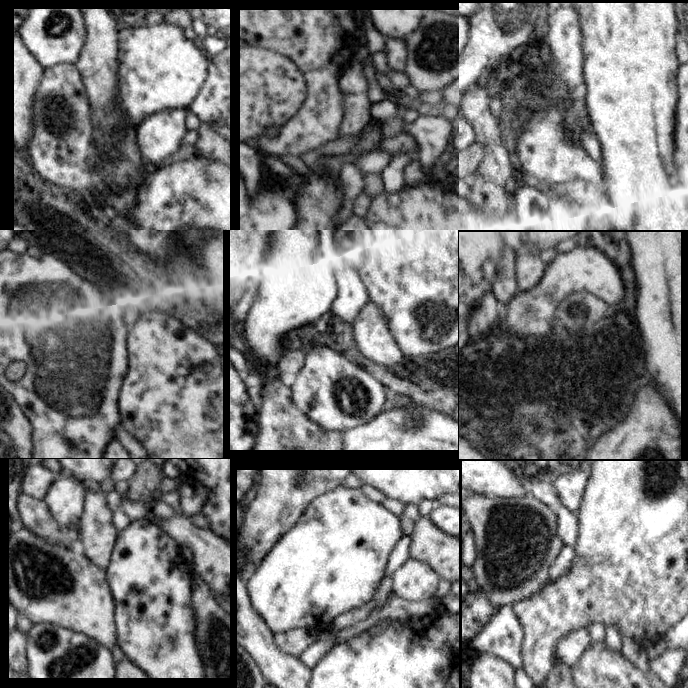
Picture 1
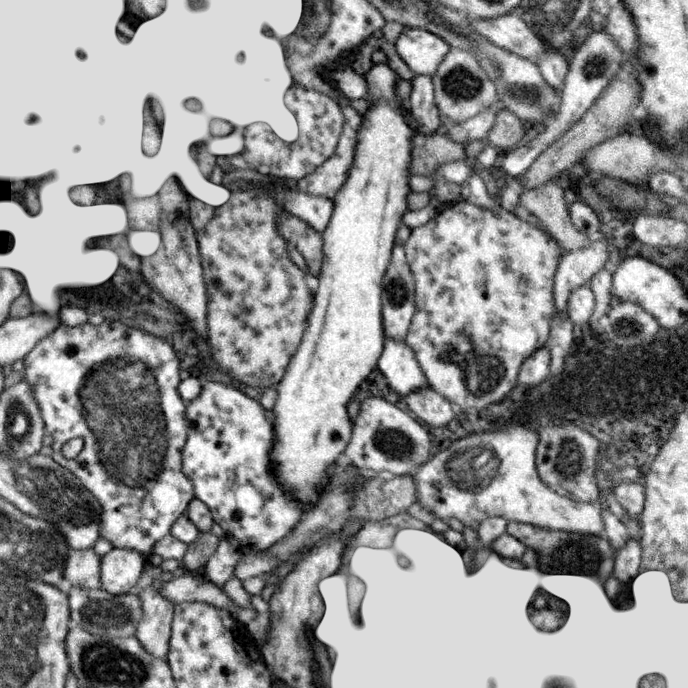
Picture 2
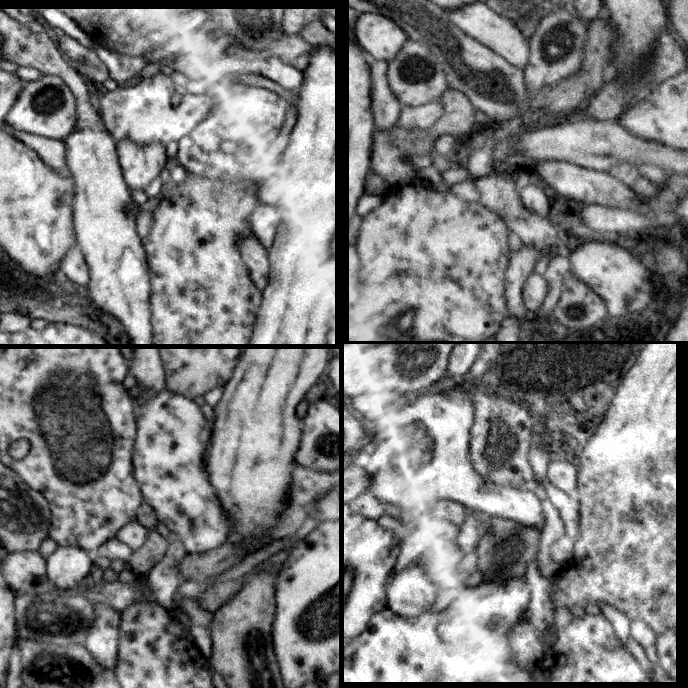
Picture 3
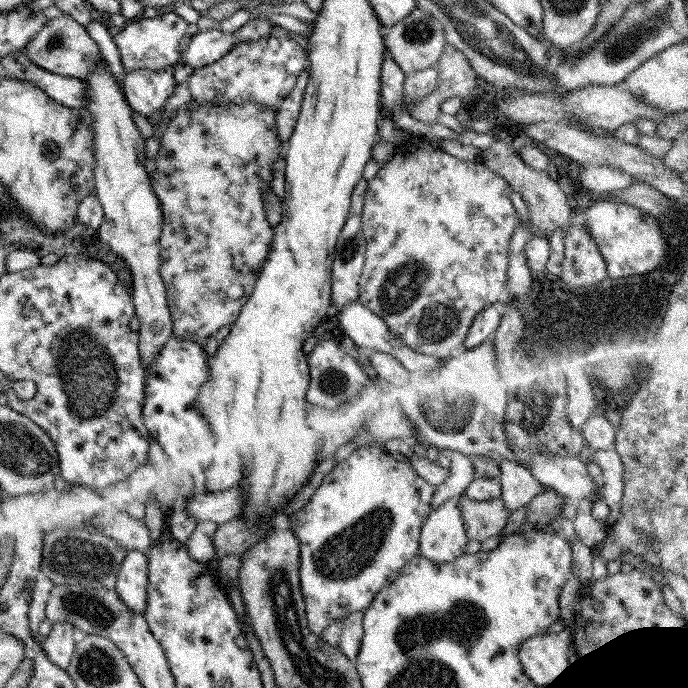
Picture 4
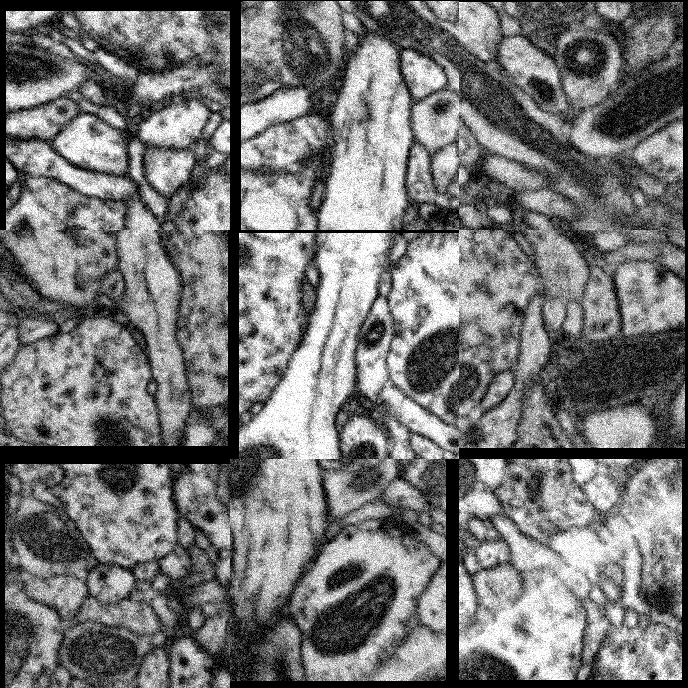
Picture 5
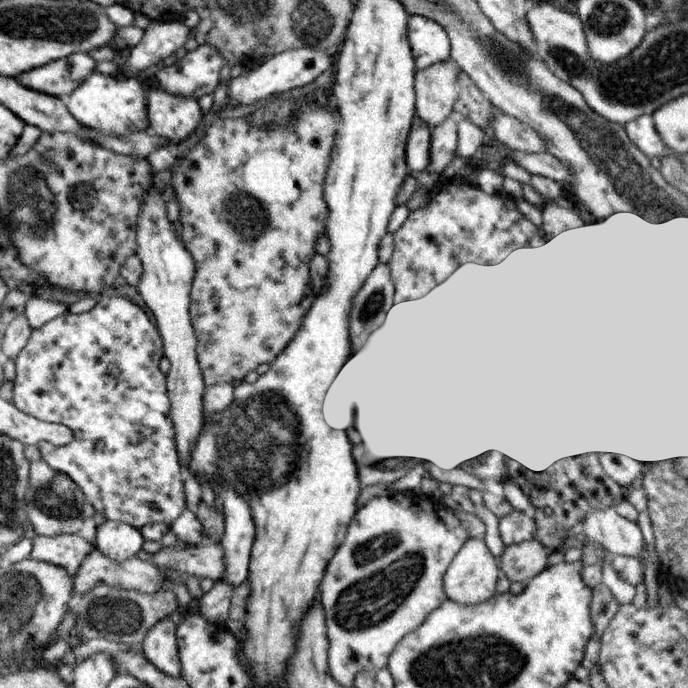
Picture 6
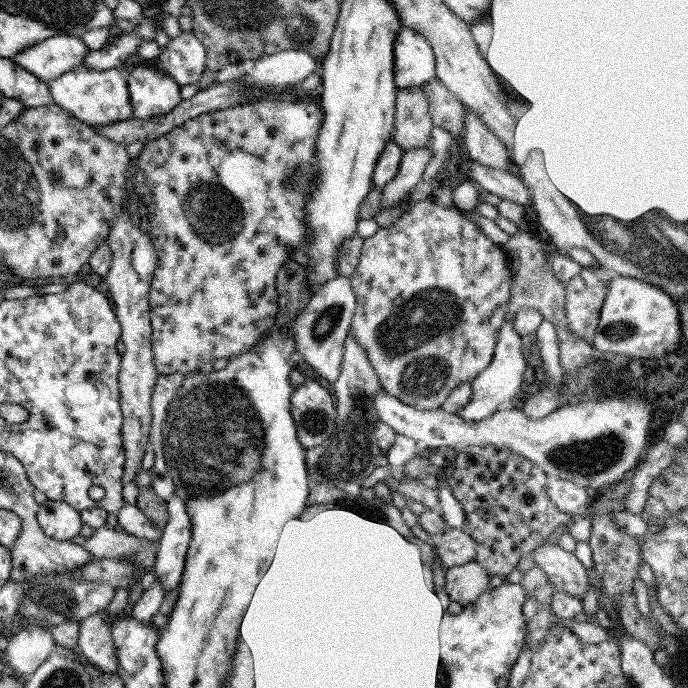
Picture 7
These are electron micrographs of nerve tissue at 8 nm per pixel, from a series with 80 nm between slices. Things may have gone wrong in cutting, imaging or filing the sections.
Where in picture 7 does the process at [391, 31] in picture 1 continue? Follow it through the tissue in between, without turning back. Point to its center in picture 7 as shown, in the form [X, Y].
[414, 58]

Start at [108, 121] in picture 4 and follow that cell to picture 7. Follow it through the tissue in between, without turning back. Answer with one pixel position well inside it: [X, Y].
[134, 258]

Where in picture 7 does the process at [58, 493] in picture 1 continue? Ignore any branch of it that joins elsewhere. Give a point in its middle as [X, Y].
[60, 522]

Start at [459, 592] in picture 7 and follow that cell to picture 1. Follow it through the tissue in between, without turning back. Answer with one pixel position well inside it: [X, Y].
[444, 551]

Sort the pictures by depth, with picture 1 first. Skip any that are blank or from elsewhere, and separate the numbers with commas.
1, 2, 3, 4, 5, 6, 7

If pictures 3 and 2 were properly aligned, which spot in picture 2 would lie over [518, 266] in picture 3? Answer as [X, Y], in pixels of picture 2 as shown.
[566, 281]

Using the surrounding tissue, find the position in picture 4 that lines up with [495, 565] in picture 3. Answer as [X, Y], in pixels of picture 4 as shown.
[536, 525]

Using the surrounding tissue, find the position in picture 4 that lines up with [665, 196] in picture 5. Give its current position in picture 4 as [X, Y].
[652, 128]

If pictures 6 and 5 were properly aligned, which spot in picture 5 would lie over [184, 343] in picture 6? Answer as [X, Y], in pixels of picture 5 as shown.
[169, 364]

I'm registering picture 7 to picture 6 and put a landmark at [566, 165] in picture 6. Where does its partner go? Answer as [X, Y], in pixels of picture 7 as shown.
[540, 192]

